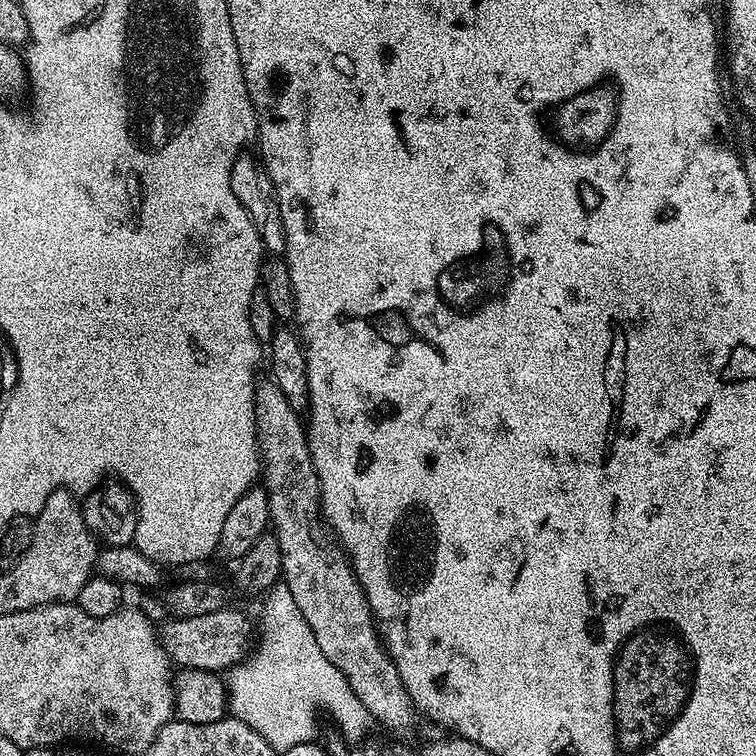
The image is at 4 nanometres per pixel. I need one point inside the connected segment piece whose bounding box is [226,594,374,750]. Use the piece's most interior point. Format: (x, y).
(278, 689)

